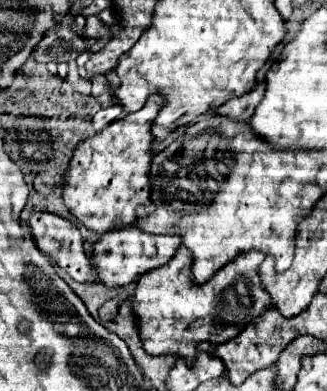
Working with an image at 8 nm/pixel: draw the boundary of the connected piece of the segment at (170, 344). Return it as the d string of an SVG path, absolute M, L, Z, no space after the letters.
M180 245L176 255L162 267L144 273L138 279L132 309L140 319L140 335L144 349L150 355L178 355L192 361L196 345L200 341L222 343L234 339L254 317L260 317L270 305L272 297L262 287L258 267L264 261L264 253L246 251L234 261L224 265L206 283L194 283L192 279L192 257L190 249Z

